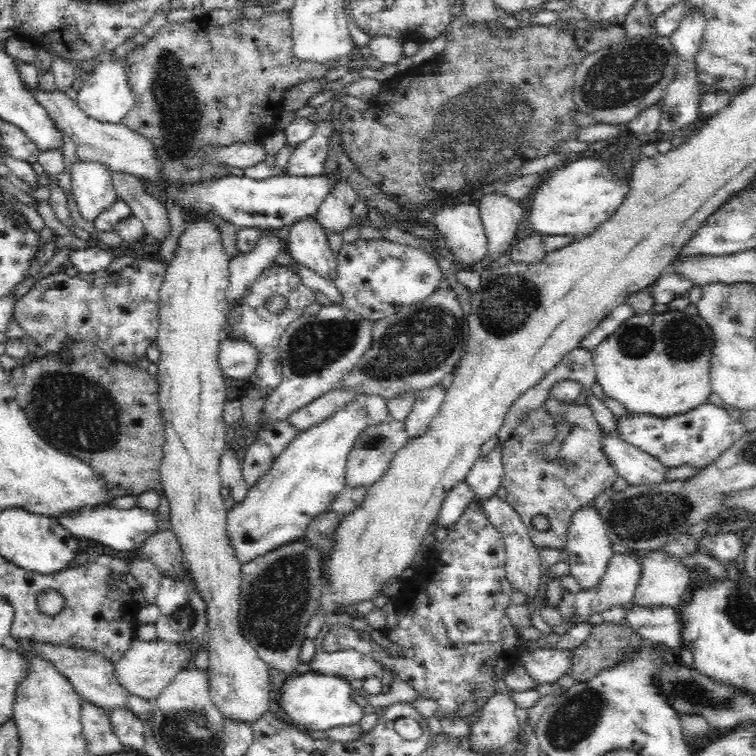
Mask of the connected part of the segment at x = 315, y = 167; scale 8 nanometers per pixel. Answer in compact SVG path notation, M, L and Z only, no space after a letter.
M326 117L307 142L291 150L284 174L309 177L324 172L324 163L328 158L328 143L336 131L333 120L334 117Z

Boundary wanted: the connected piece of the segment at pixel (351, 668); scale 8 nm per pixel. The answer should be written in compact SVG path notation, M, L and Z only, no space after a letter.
M315 638L313 643L315 654L306 663L310 666L310 672L337 677L344 676L355 685L368 678L376 678L384 686L392 684L395 673L392 669L376 666L376 662L363 654L318 654L322 646L322 638Z

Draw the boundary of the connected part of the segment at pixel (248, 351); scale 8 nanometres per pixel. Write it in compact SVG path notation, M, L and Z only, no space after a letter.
M224 338L219 355L222 373L231 379L250 379L260 367L258 348L250 342Z

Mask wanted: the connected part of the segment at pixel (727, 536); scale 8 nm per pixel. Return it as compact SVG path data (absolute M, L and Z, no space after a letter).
M721 530L714 535L702 532L699 544L702 550L724 561L729 561L731 564L741 564L746 546L732 531L723 532Z

